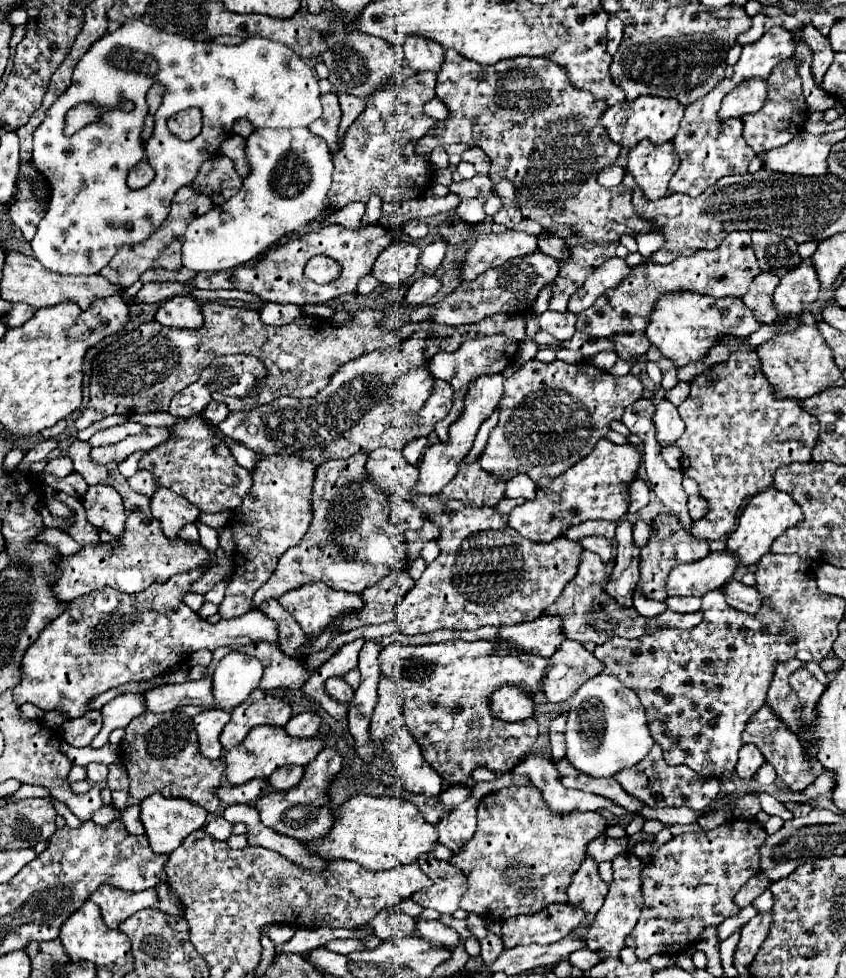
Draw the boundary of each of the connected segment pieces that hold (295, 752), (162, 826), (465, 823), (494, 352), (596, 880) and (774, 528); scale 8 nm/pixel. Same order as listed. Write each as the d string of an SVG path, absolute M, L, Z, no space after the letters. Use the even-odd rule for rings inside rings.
M259 725L259 727L251 729L251 733L243 739L241 745L233 747L227 753L225 775L231 785L241 785L241 783L247 783L247 781L259 779L259 777L267 779L275 769L279 769L283 765L309 765L317 757L317 753L321 751L321 747L323 747L321 739L303 741L303 739L289 737L283 727Z
M153 793L141 801L141 821L145 827L145 835L151 843L151 849L155 853L171 853L177 849L189 833L203 827L207 821L207 811L203 811L199 805L181 799L181 797L165 797L161 793Z
M471 795L455 811L451 811L449 817L445 817L437 823L439 841L445 847L449 847L451 851L459 849L463 845L463 841L469 841L473 837L475 825L477 825L477 819L475 819L477 805L479 805L479 801Z
M487 335L487 337L479 337L479 339L471 339L471 341L465 341L457 351L453 353L437 353L431 357L429 361L429 371L433 377L439 377L439 379L445 379L451 383L453 387L453 407L451 407L451 413L439 421L435 425L435 433L439 437L439 441L449 441L449 427L461 417L463 413L463 399L467 395L467 389L469 385L481 377L481 375L493 375L493 373L501 373L503 369L507 369L511 365L511 359L515 357L519 345L515 339L509 339L507 335Z
M585 857L583 865L579 867L579 871L575 873L575 877L571 881L571 889L567 889L569 905L575 909L581 909L585 913L581 929L587 929L587 925L595 919L597 911L603 905L607 889L609 889L609 885L601 881L595 861Z
M765 489L763 493L751 497L751 501L745 505L741 517L739 517L739 525L733 533L727 535L727 551L731 555L735 555L739 559L741 565L749 567L755 565L763 555L769 553L771 543L789 527L793 527L795 523L799 523L803 519L801 509L797 507L797 503L791 499L791 495L777 491L777 489Z

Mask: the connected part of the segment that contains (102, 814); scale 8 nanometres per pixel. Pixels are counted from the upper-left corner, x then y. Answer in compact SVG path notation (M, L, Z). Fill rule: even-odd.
M105 805L105 807L101 807L101 809L95 813L95 817L91 817L91 819L93 819L95 823L99 823L99 821L117 821L117 819L121 819L121 817L123 817L123 811Z

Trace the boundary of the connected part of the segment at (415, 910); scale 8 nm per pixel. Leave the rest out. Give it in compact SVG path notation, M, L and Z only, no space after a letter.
M405 899L405 901L401 901L401 903L395 907L395 911L397 911L397 913L411 915L411 917L417 917L417 915L421 915L423 907L421 907L421 905L417 905L417 903L415 903L415 901L411 901L411 899Z

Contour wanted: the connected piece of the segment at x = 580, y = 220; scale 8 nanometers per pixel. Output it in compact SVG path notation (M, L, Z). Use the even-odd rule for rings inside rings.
M453 49L445 51L443 73L437 75L437 97L449 107L449 117L439 121L429 137L425 135L417 143L419 155L429 155L433 147L447 147L453 143L477 145L491 159L491 181L501 177L509 179L519 189L519 207L521 209L565 209L571 211L573 223L561 223L559 229L551 229L553 235L561 237L569 249L569 257L559 261L559 273L551 285L549 309L565 313L569 297L585 283L585 279L609 257L615 257L615 245L619 245L621 235L633 235L643 231L653 231L649 221L643 221L631 205L631 189L613 187L605 189L597 183L597 171L613 165L619 155L619 145L613 145L607 137L603 125L599 125L599 113L607 109L601 101L595 101L589 93L583 93L567 81L565 69L549 61L549 67L515 67L513 61L501 61L497 65L479 65L459 57ZM543 185L569 185L563 191L543 191Z

